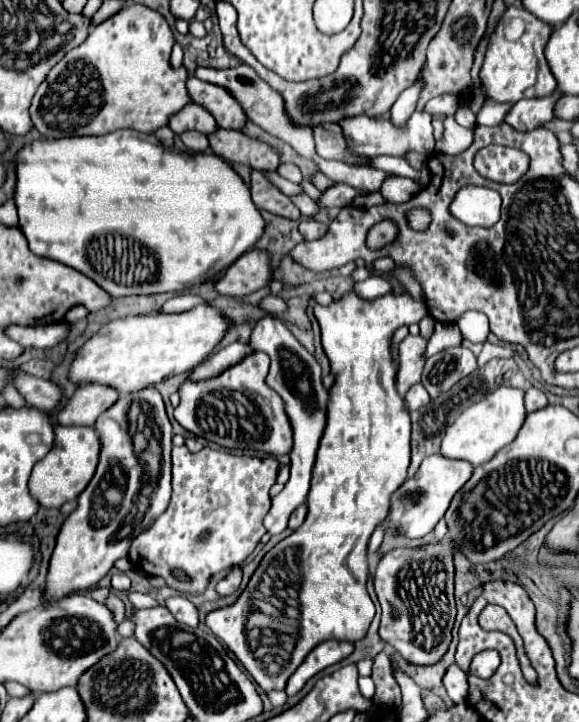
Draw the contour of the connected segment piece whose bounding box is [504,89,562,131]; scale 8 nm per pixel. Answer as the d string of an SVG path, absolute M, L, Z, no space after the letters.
M556 89L550 97L518 101L504 121L516 131L532 131L536 127L542 127L544 123L554 119L554 101L558 101L558 97L562 97L562 91Z

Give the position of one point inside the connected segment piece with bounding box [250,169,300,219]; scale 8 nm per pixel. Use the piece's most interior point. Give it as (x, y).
(266, 196)

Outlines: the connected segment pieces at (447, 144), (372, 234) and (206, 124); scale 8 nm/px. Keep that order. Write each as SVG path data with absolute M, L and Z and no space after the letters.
M450 115L450 117L444 119L444 137L442 137L442 141L436 143L436 153L458 155L466 147L470 147L472 141L474 141L474 128L458 125L454 121L454 117Z
M386 219L380 221L380 225L374 225L368 231L368 249L378 251L378 247L386 247L388 245L388 233L396 233L396 223Z
M188 103L178 113L174 113L174 117L170 117L168 127L176 135L180 135L184 131L190 131L190 129L196 129L196 131L206 135L206 133L212 133L218 125L216 125L214 117L206 109L202 109L196 103Z

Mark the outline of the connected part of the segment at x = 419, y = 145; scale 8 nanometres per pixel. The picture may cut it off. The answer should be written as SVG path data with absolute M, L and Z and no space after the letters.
M414 111L412 117L406 121L406 125L396 127L390 119L374 119L368 115L358 115L346 121L340 121L340 127L344 129L346 141L350 145L350 151L356 155L376 157L376 155L398 155L404 157L410 151L432 155L434 153L434 135L432 135L432 117L428 113Z

